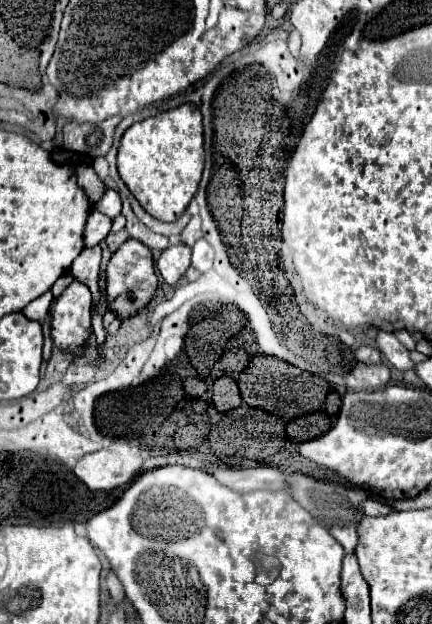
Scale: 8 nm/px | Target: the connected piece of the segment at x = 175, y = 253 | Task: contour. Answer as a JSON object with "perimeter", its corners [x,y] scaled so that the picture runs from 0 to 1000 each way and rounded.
{"perimeter":[[[428,389],[387,396],[373,412],[363,415],[363,428],[382,447],[382,454],[405,457],[433,434],[433,428],[442,425],[442,396],[433,396]]]}

